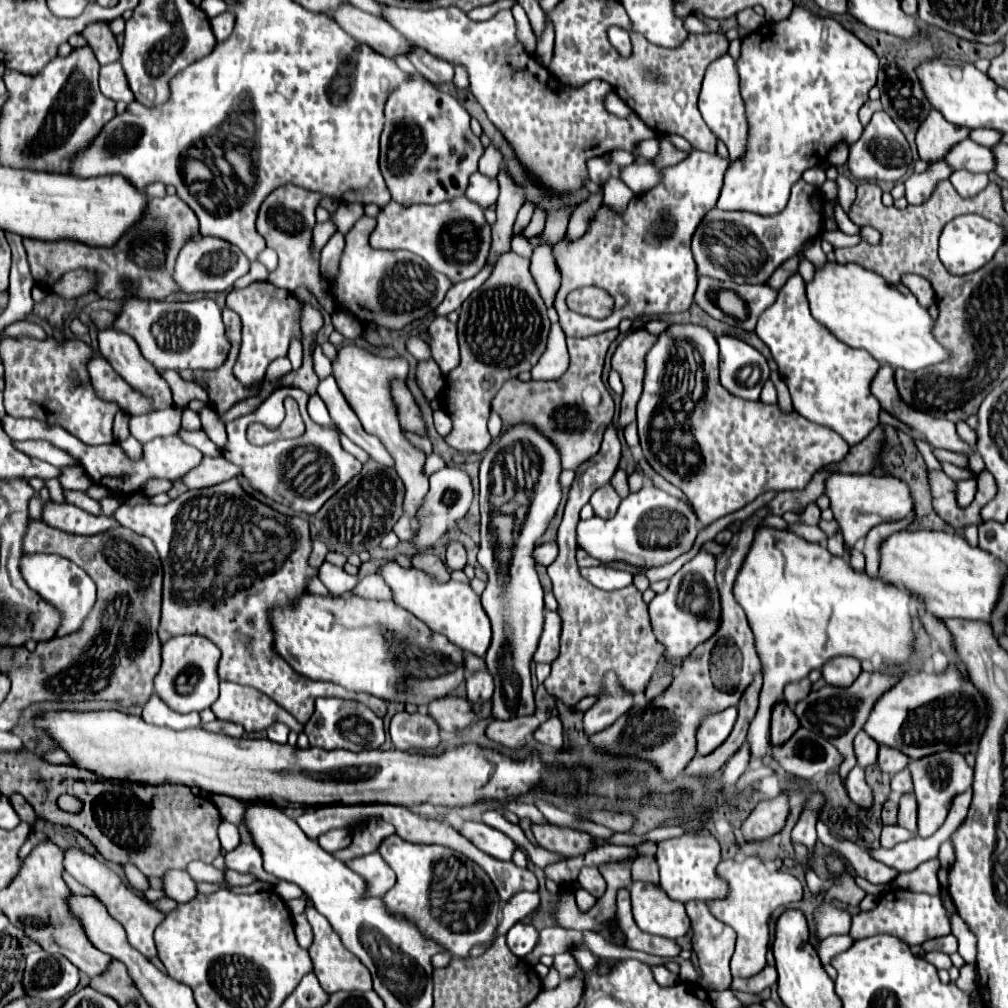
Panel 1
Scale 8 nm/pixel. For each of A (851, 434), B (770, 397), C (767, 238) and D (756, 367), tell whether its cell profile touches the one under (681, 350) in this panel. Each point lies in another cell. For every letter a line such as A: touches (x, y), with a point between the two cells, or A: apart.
A: touches (823, 425)
B: touches (767, 403)
C: apart
D: touches (721, 382)

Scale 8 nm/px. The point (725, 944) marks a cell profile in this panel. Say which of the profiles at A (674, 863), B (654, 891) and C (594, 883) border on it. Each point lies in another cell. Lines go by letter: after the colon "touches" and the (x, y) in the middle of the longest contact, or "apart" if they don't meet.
A: touches (696, 901)
B: touches (687, 916)
C: apart

